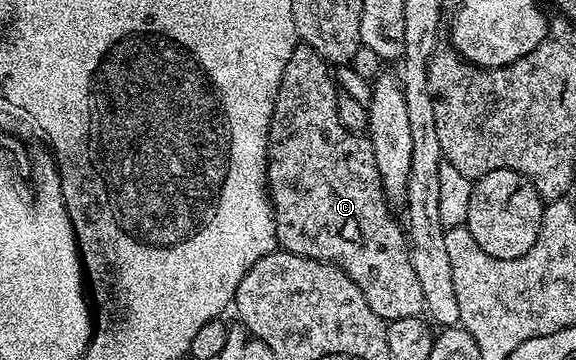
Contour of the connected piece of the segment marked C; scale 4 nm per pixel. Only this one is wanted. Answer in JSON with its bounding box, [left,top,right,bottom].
[267,42,424,322]

